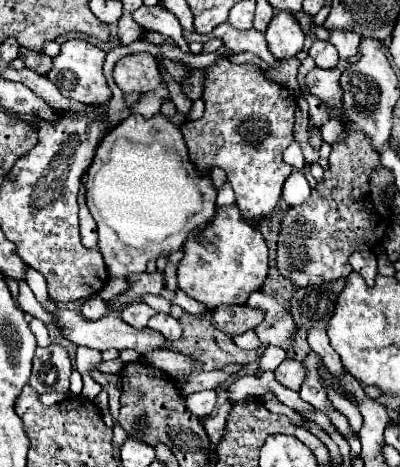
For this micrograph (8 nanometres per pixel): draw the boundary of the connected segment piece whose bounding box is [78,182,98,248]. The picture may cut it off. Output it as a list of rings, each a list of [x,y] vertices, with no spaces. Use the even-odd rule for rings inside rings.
[[[84,182],[78,194],[78,204],[80,204],[80,228],[82,228],[82,244],[88,248],[98,248],[98,236],[96,236],[96,222],[88,214],[88,208],[84,206]]]

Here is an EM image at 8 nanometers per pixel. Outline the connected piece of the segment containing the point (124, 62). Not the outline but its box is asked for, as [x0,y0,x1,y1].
[114,52,164,94]

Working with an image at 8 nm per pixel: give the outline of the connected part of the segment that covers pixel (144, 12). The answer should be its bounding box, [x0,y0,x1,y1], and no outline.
[132,6,190,54]

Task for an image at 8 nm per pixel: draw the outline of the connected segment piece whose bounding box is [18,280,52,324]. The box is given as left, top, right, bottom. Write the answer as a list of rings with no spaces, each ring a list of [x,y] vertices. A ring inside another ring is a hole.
[[[20,280],[20,298],[18,298],[18,302],[20,302],[20,308],[22,308],[24,312],[32,314],[34,318],[42,320],[44,324],[52,322],[52,314],[48,314],[48,312],[36,302],[36,296],[34,296],[34,292],[30,290],[30,286],[26,284],[26,280]]]

